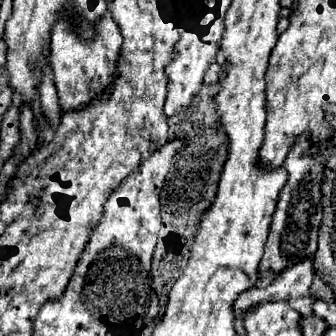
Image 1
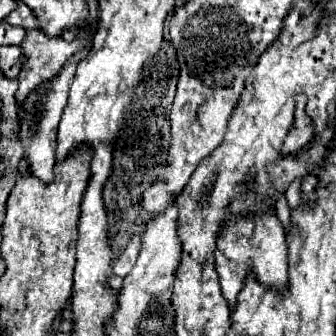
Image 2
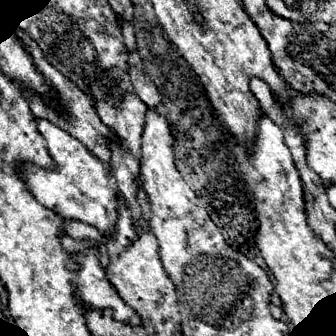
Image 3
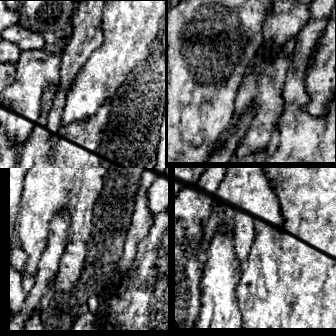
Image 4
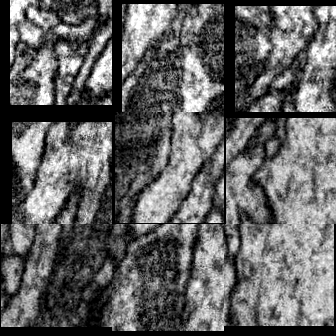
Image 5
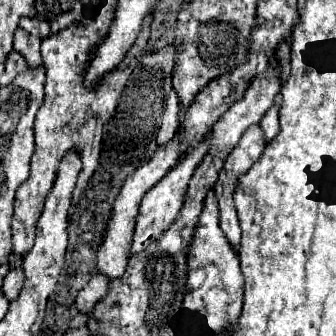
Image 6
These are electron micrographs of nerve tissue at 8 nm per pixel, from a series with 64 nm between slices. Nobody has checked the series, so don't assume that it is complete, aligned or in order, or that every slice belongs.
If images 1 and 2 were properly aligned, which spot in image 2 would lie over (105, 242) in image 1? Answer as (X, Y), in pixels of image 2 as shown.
(228, 91)

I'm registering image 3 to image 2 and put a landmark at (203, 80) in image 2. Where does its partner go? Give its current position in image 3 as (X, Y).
(203, 256)

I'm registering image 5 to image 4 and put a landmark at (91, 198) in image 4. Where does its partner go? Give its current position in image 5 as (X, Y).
(89, 222)

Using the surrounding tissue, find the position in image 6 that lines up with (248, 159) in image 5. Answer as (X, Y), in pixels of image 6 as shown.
(246, 154)

